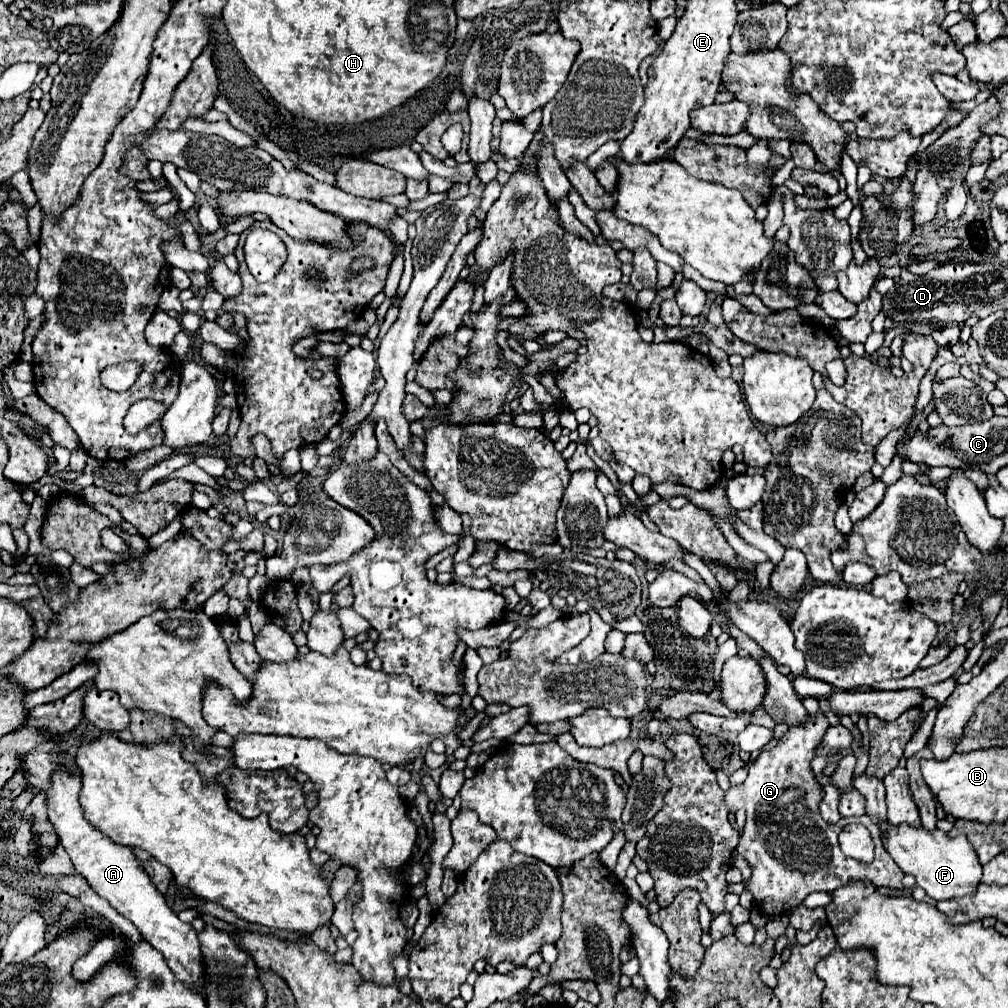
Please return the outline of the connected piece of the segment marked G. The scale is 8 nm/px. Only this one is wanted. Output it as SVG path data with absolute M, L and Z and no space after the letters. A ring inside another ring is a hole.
M814 714L804 726L790 728L778 740L776 748L764 750L754 762L746 764L746 770L748 770L746 782L742 786L732 786L726 792L726 806L730 814L738 810L746 810L746 824L740 832L740 842L736 848L748 860L752 868L752 876L750 880L744 882L744 888L752 892L754 904L758 906L758 910L766 912L770 918L790 914L812 892L832 892L840 888L842 884L848 884L850 880L868 880L874 886L886 886L894 890L904 888L900 882L904 878L904 872L898 868L898 864L894 864L894 860L890 860L890 856L886 856L886 848L882 848L880 830L874 828L870 818L858 818L858 820L842 818L838 824L826 824L818 812L818 804L822 802L822 784L814 776L812 760L816 758L816 750L818 750L818 744L822 744L822 736L826 734L826 728L828 728L828 720L824 716L814 716ZM852 822L864 824L872 834L872 840L876 844L876 856L870 864L862 864L854 858L848 858L840 850L838 834L844 826Z

